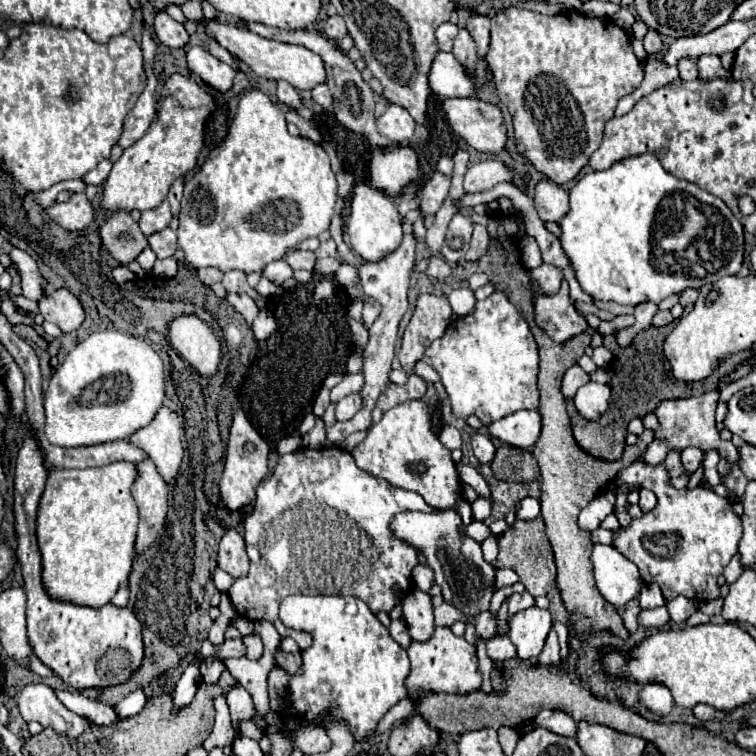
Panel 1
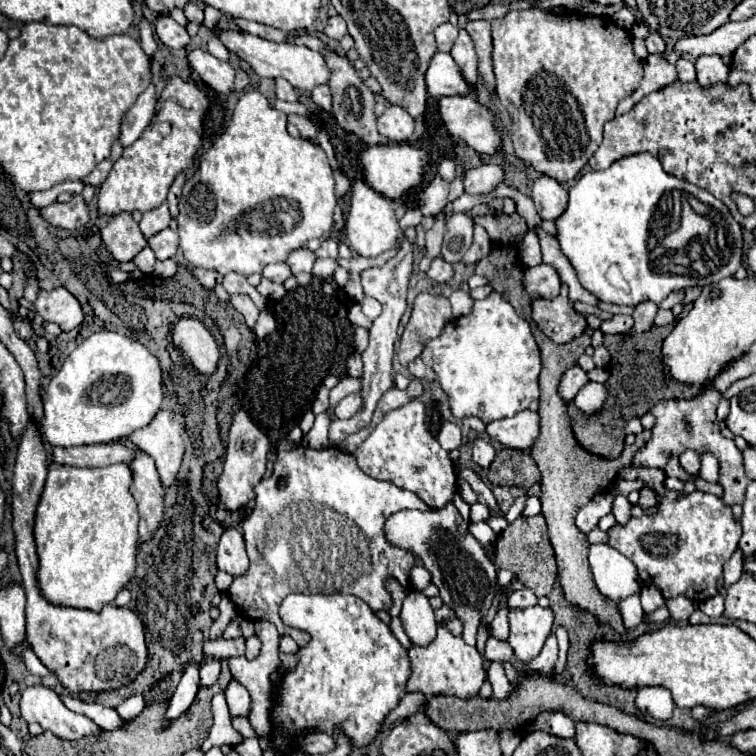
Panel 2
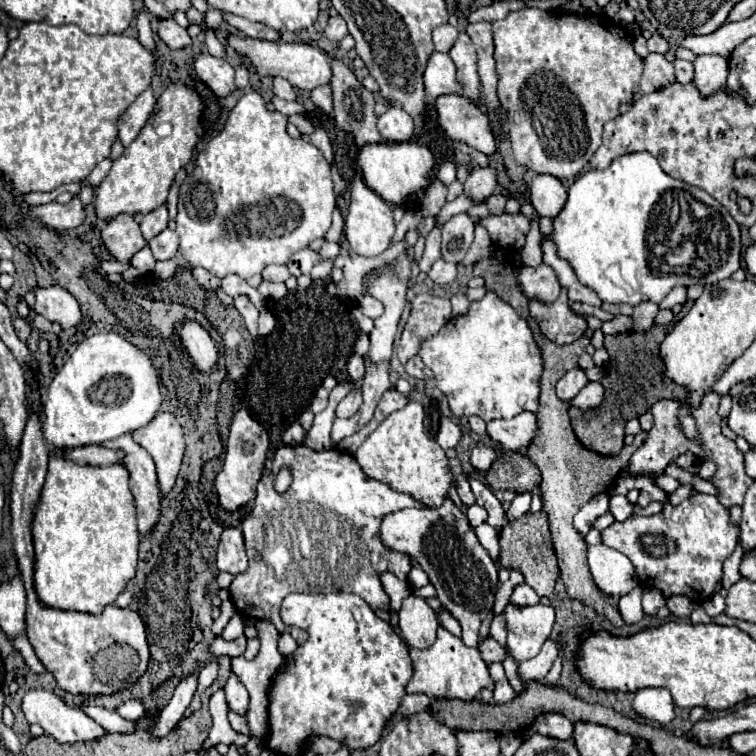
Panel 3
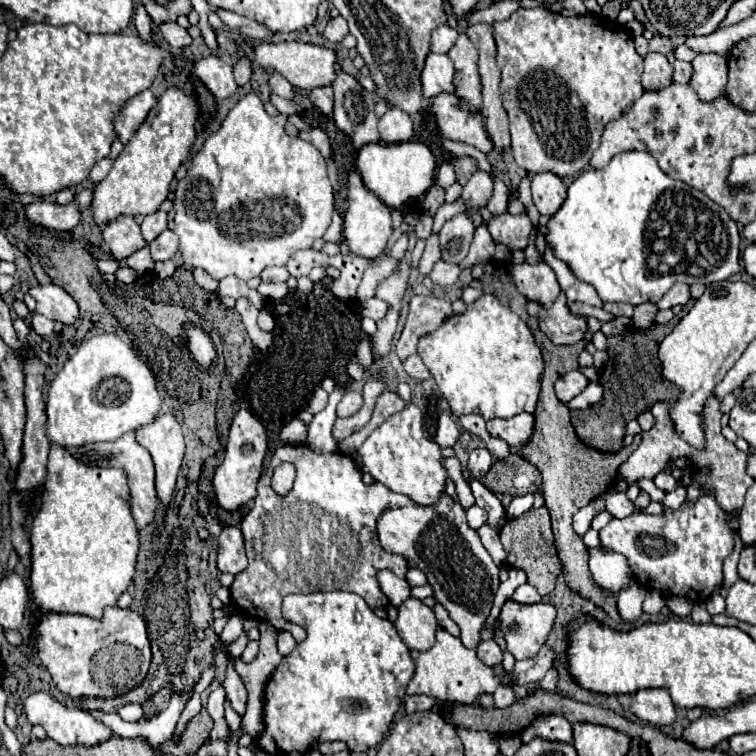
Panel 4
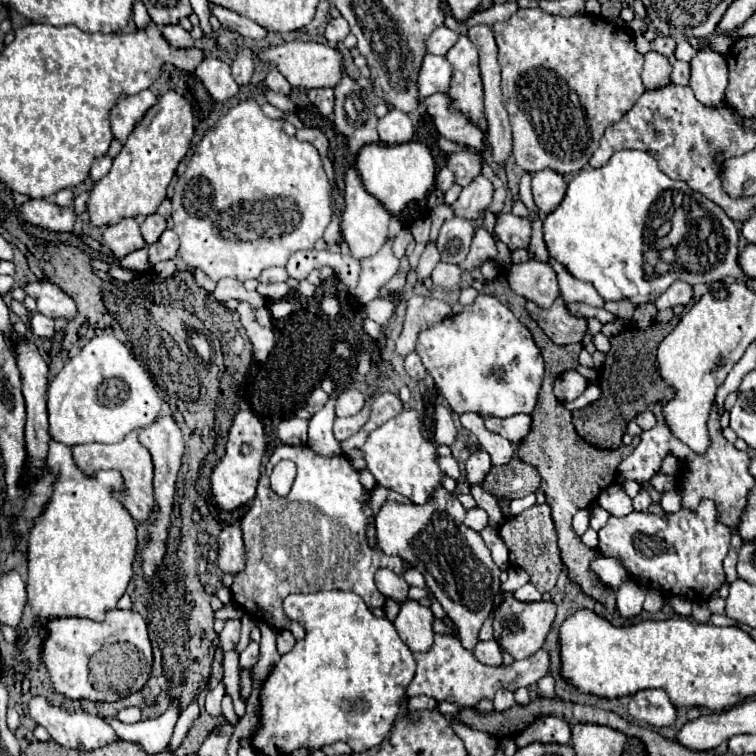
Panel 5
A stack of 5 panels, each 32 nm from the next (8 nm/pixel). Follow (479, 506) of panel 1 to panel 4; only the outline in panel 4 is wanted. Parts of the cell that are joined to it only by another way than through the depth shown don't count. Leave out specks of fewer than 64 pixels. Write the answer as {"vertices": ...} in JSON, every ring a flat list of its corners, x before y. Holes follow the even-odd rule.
{"vertices":[[476,504,472,506,472,508,468,508,466,510,466,516,468,516,468,526,470,528,480,528,482,524,486,524,486,510,482,510,482,508,478,508]]}

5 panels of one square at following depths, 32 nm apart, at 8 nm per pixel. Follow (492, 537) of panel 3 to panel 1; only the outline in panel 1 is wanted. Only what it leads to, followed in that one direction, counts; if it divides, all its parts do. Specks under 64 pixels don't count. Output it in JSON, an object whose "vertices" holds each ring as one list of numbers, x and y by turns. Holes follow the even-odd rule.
{"vertices":[[472,522,471,524,464,527,464,534,468,534,468,536,472,536,474,540,480,540,482,538,486,538,488,534,492,534,490,528,486,526,483,522]]}

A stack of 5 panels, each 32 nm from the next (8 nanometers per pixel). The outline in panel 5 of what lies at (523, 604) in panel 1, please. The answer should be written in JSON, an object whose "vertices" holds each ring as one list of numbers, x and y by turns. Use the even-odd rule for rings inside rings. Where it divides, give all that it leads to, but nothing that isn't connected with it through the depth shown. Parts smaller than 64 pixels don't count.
{"vertices":[[524,584,522,588,518,588,514,592,514,598,520,600,520,602,538,602,538,600,542,600,540,592,532,584]]}

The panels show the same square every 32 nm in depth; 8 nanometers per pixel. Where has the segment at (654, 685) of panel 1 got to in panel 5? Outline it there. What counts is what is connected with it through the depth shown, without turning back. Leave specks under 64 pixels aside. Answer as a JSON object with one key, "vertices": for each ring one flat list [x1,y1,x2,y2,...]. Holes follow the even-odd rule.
{"vertices":[[640,690,640,692,636,692,630,700,628,710,636,720,646,722,646,724,656,726,656,728,670,726,676,718,674,704,670,702,670,698,664,690]]}

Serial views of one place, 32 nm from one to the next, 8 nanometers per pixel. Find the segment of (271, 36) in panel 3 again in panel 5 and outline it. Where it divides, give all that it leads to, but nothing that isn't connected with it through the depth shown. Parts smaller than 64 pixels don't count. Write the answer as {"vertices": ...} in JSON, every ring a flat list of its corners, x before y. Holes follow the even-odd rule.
{"vertices":[[210,6,210,12,222,22,222,26,226,26,226,28,242,34,244,38,262,40,268,34,266,28,258,26,256,22,252,22,252,20,248,20,248,18,236,14,236,12,232,12,232,10,226,10,226,8,220,8,220,6]]}

